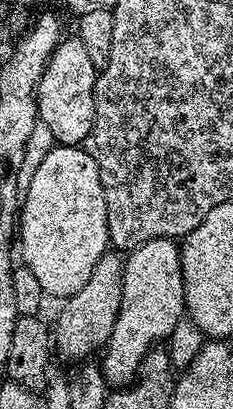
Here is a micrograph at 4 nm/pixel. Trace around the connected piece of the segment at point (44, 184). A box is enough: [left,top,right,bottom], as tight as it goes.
[18,146,109,300]

